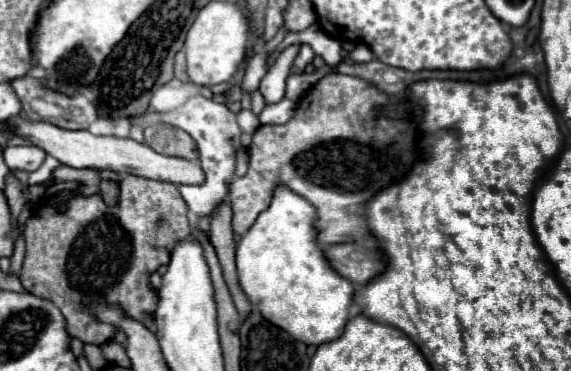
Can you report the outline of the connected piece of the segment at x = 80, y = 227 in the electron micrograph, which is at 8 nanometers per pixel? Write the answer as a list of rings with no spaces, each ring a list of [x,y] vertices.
[[[126,175],[120,181],[120,199],[116,207],[108,207],[100,195],[92,197],[74,197],[68,201],[68,209],[64,213],[54,211],[54,207],[42,205],[36,215],[32,215],[26,223],[26,257],[24,265],[18,273],[22,287],[38,297],[52,299],[68,321],[68,333],[82,343],[102,345],[114,337],[118,327],[110,323],[102,323],[88,309],[90,303],[108,303],[120,307],[130,319],[146,321],[154,315],[156,295],[150,283],[150,275],[162,265],[170,261],[170,251],[176,239],[184,239],[192,229],[188,225],[188,207],[172,183],[152,181],[138,175]]]

